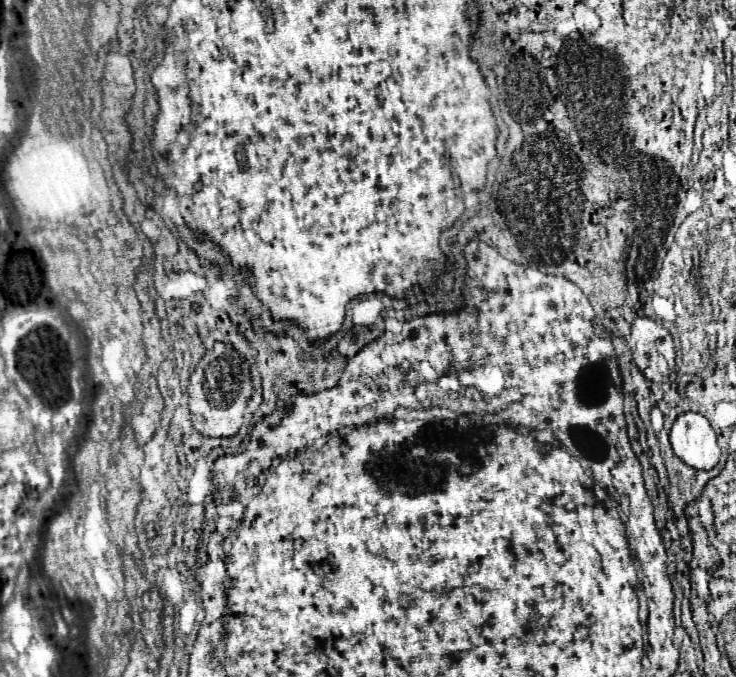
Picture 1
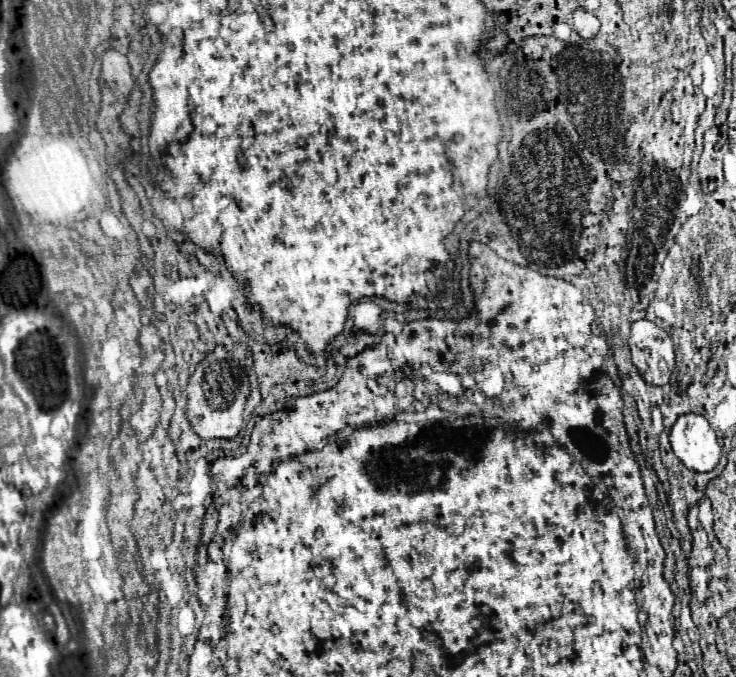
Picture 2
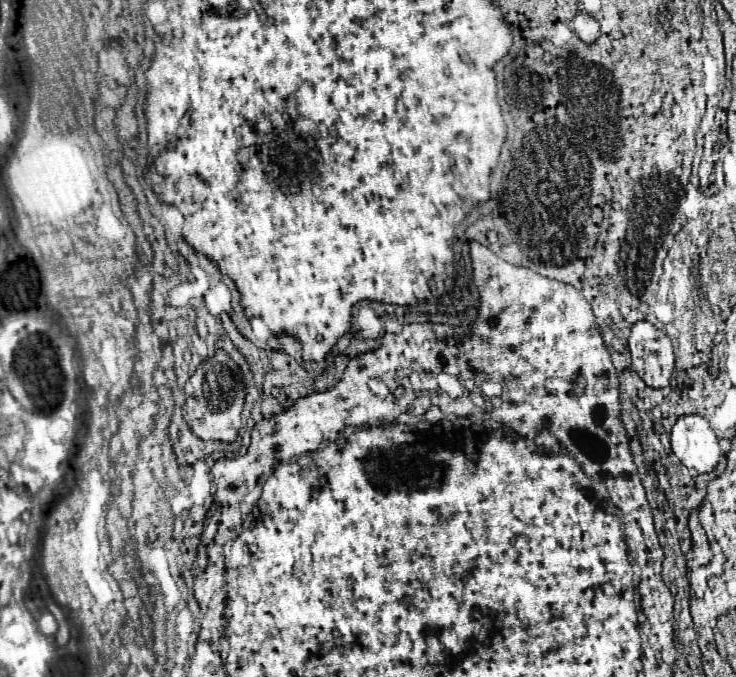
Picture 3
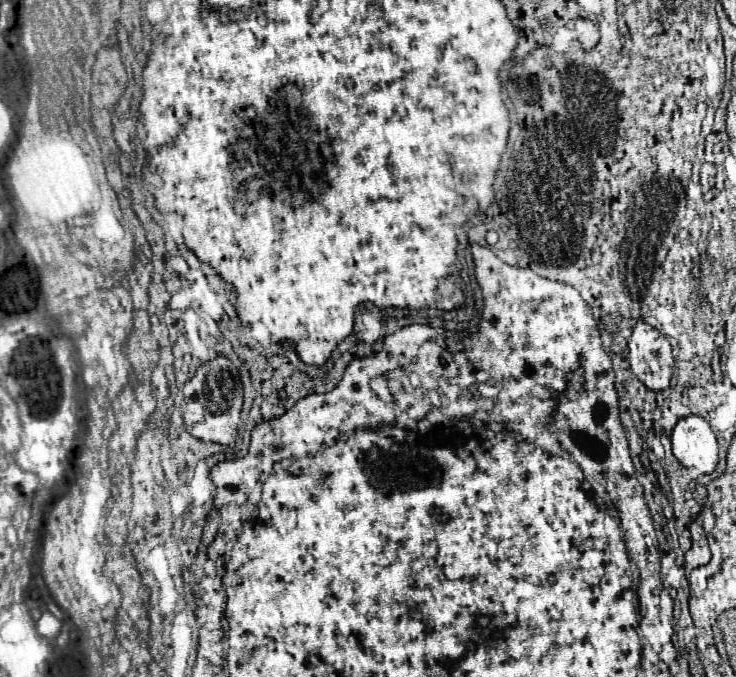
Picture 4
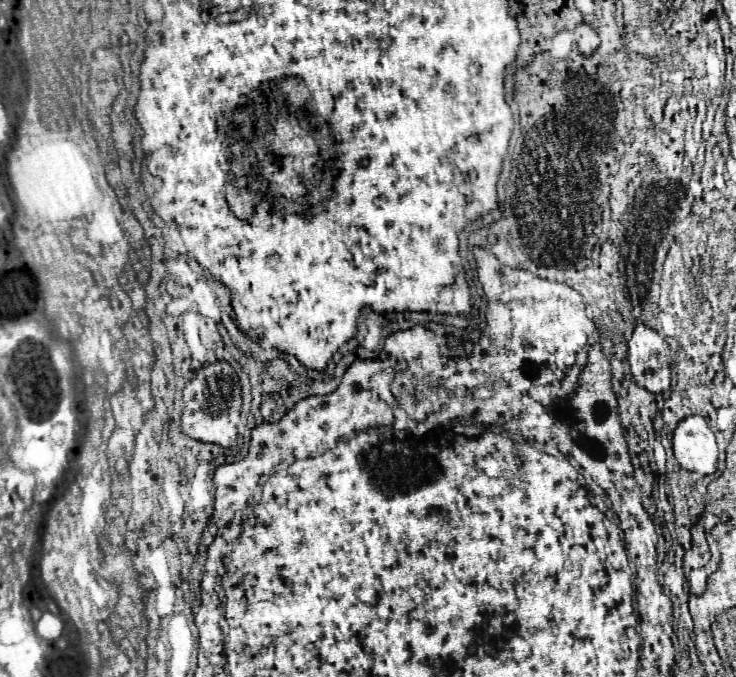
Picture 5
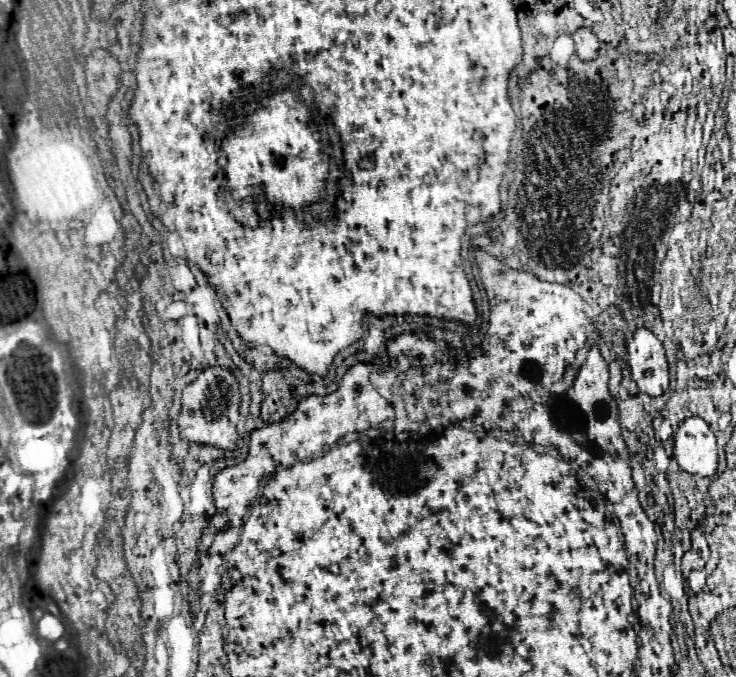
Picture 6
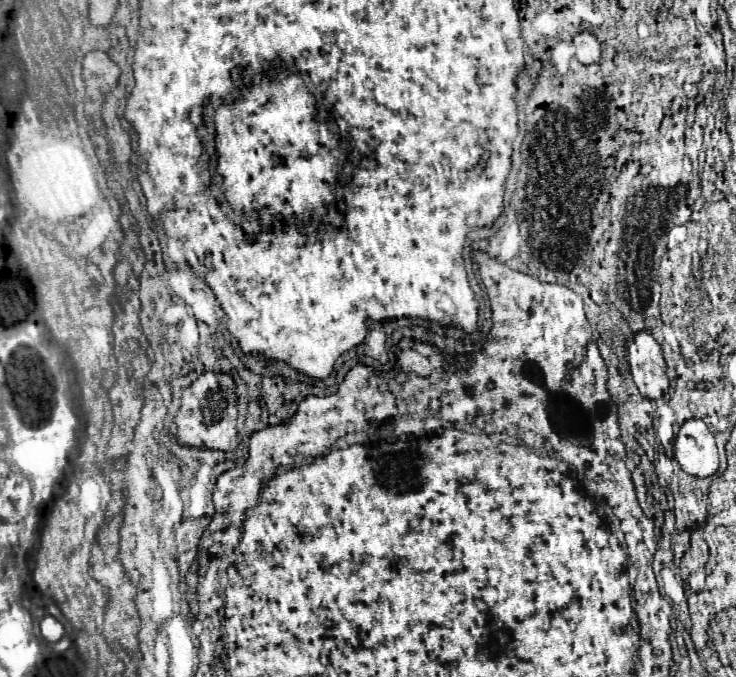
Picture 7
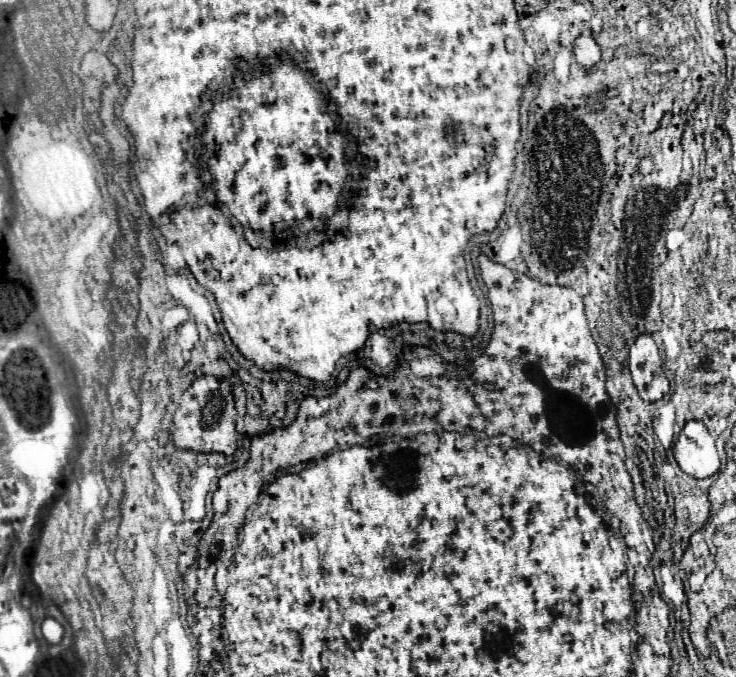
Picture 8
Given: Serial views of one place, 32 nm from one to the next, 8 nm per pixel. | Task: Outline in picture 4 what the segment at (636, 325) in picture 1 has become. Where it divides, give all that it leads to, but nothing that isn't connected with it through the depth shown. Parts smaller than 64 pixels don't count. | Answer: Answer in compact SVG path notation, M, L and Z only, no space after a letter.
M638 322L628 340L628 348L634 376L648 390L666 390L670 386L674 364L670 342L650 324Z

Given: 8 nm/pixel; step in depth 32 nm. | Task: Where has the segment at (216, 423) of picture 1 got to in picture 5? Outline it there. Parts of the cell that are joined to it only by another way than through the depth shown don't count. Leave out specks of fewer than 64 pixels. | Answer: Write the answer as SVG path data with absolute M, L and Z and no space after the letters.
M214 362L204 366L192 382L184 386L184 410L180 416L182 432L194 440L218 444L222 448L236 448L238 440L238 418L240 418L240 404L242 392L240 382L234 368L226 362Z

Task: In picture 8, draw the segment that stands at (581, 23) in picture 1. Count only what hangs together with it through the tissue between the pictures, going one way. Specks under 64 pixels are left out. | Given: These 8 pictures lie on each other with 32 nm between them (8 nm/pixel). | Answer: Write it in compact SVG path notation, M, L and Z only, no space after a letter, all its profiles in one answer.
M588 32L576 38L576 42L574 42L574 56L576 56L576 62L586 72L590 72L600 62L600 48L598 48L598 44L594 42L594 38Z

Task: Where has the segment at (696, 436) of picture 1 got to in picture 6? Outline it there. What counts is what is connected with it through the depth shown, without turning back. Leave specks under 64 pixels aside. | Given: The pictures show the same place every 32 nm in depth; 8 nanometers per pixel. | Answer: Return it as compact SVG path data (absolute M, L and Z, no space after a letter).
M692 416L680 424L674 434L674 458L688 474L712 476L716 472L716 438L702 418Z

